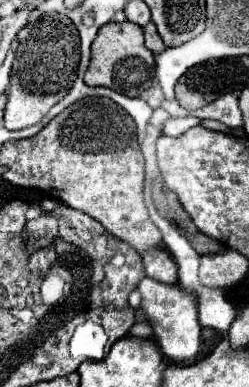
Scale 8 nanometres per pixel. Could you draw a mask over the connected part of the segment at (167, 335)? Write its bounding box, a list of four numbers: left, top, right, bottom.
[138,278,200,362]

